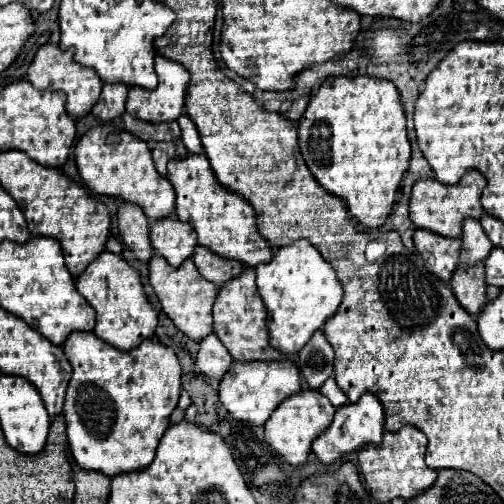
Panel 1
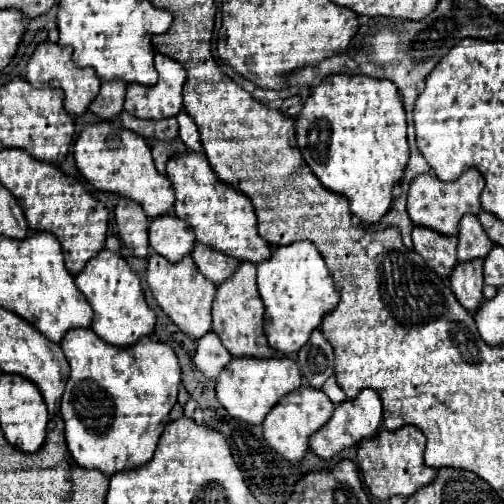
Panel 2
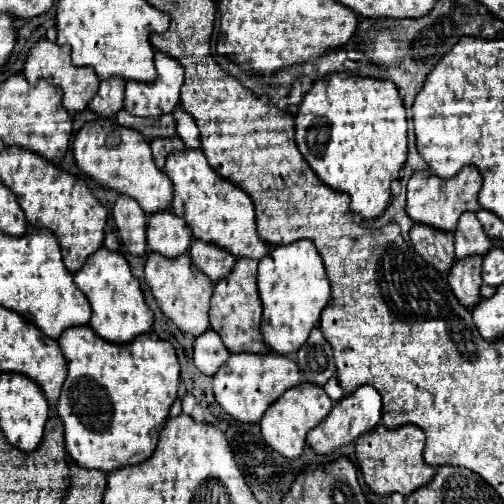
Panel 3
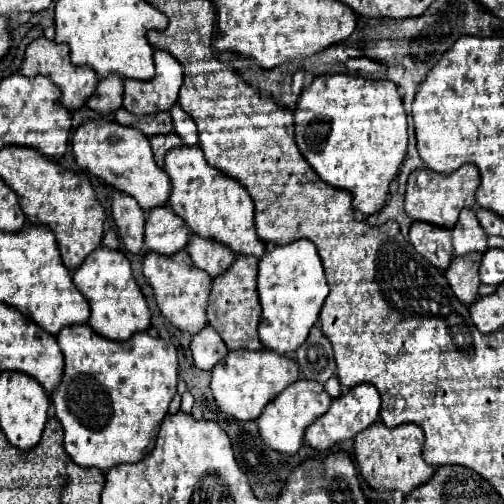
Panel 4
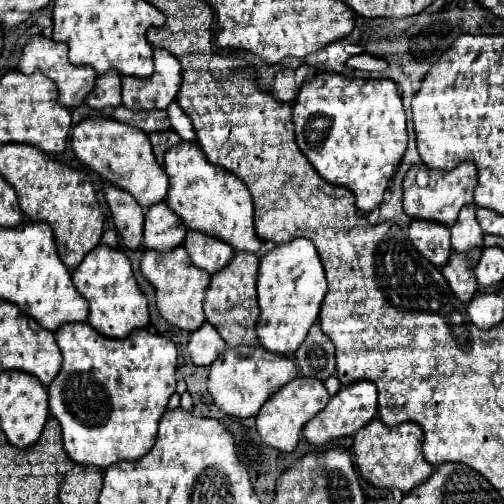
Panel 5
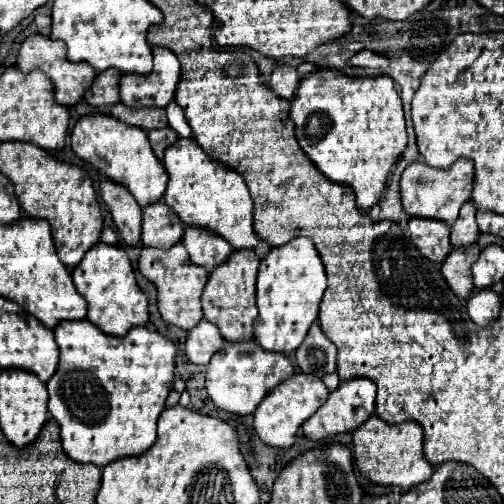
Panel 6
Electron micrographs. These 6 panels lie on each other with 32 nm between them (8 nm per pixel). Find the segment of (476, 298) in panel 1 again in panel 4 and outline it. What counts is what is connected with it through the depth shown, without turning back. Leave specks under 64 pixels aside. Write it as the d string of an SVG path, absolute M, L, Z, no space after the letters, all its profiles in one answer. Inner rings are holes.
M470 252L466 256L456 256L446 270L446 280L452 288L452 292L466 306L470 306L478 298L480 260L482 260L482 254L478 254L478 252Z

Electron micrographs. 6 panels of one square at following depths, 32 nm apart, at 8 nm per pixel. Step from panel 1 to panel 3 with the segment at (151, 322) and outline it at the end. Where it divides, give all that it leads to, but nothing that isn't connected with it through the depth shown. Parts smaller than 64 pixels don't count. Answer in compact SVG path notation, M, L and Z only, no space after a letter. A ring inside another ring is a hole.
M100 248L94 252L84 268L74 274L76 286L84 292L92 306L90 326L92 330L108 342L126 344L140 334L148 334L152 330L154 312L146 306L144 294L140 290L140 282L132 276L126 258L120 252L110 252L108 248Z

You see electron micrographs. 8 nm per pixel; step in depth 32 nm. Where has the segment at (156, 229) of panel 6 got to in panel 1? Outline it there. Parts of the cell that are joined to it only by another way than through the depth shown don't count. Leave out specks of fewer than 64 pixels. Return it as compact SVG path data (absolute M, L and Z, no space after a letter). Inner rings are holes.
M174 216L158 220L150 228L152 248L172 268L178 268L186 258L194 256L198 246L196 232L188 222L180 222Z

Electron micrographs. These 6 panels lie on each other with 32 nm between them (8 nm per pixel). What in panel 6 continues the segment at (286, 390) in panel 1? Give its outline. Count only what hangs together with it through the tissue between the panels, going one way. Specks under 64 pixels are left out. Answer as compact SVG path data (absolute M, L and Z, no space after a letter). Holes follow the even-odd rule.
M226 342L224 350L220 350L208 364L206 390L220 410L238 416L248 416L256 412L258 404L264 400L264 396L268 396L268 392L272 392L278 384L288 380L294 372L294 364L280 352L268 352L256 342Z

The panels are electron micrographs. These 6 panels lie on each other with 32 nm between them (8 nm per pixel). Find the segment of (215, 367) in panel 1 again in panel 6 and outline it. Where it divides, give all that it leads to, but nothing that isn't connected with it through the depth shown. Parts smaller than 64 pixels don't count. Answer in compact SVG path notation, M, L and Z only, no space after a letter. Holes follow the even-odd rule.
M202 320L196 328L188 332L186 340L186 356L194 364L208 364L220 348L224 348L224 338L220 336L218 328L208 320Z

